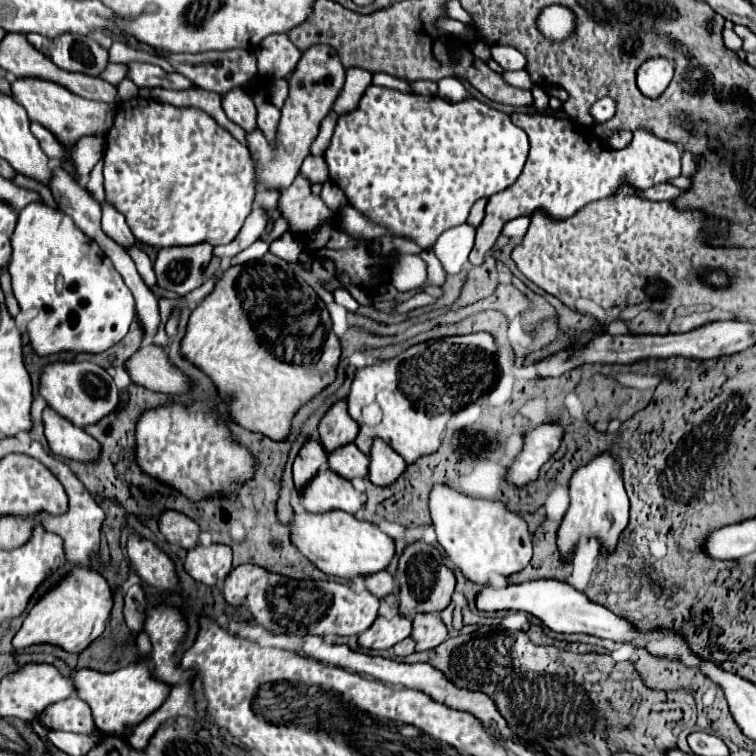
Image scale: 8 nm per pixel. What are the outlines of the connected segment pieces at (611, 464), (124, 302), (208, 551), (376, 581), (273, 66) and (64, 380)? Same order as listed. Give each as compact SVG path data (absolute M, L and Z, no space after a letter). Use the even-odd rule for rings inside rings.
M601 451L587 465L581 465L573 471L573 477L569 483L571 503L557 533L559 535L557 545L561 555L569 555L575 549L577 539L581 535L599 539L607 551L615 549L617 537L629 521L629 499L623 487L623 475L617 469L617 465L619 461L611 451Z
M33 201L19 213L15 233L11 235L13 255L9 261L9 273L13 281L13 293L23 311L37 309L37 315L27 323L27 333L33 349L39 355L51 355L59 351L85 351L101 353L119 343L135 317L135 301L125 285L123 277L115 269L107 269L107 257L97 243L79 231L73 221L59 209L49 207L43 201Z
M213 543L209 547L197 545L185 557L185 571L205 585L219 585L231 571L231 547Z
M387 571L373 573L373 577L357 577L357 585L363 585L367 591L371 591L377 597L383 597L389 593L395 593L395 595L399 593L395 579Z
M275 33L261 41L257 51L257 69L265 79L289 77L301 59L301 51L289 41L285 33Z
M55 361L45 365L39 381L39 395L47 401L47 405L69 419L77 427L85 427L97 423L109 411L115 409L119 401L119 391L113 377L95 363L77 363L77 361Z

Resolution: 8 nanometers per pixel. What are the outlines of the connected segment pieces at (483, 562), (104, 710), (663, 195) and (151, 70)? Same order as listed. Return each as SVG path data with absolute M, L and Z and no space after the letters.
M435 483L429 493L429 511L437 541L445 549L447 559L473 583L487 585L491 575L509 577L531 559L531 531L525 519L499 499L475 499L445 483Z
M141 633L135 643L139 659L135 663L129 663L123 669L117 669L115 673L101 673L95 669L73 669L73 687L75 695L81 697L93 711L95 725L107 733L107 735L121 735L123 727L137 725L143 721L149 713L161 707L161 703L167 699L171 687L163 681L157 681L149 673L149 657L151 657L151 641L147 633Z
M661 183L661 185L653 185L651 189L641 191L639 195L645 199L651 199L651 201L675 201L681 195L681 191L683 189L679 189L671 183Z
M127 63L129 73L127 77L137 85L137 87L161 87L161 89L189 89L191 81L179 73L167 73L159 65L151 63Z

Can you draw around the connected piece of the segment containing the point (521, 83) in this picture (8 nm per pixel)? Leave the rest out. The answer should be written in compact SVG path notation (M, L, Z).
M505 71L503 73L503 81L507 83L507 85L517 85L517 87L521 87L521 89L531 90L533 87L533 83L531 79L529 80L529 75L527 75L527 71Z

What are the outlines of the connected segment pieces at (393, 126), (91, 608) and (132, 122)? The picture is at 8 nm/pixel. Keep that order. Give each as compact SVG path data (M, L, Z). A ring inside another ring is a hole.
M369 85L367 91L363 93L357 109L341 115L337 119L337 125L335 125L335 131L333 131L333 137L331 137L331 143L329 147L325 149L323 157L327 161L327 167L329 167L329 181L333 181L347 197L349 205L355 207L359 213L363 213L371 223L375 225L381 225L385 227L387 231L391 231L393 235L399 235L399 237L409 237L411 241L415 241L421 249L433 249L437 237L449 229L449 227L455 227L455 225L461 225L467 221L469 217L469 209L473 207L473 203L481 197L491 197L493 193L499 193L501 189L509 187L515 183L515 179L519 177L523 165L525 165L525 159L527 159L527 151L529 151L529 141L527 141L527 135L523 129L519 129L517 125L511 123L509 115L503 113L503 111L497 111L497 109L491 109L489 105L469 97L465 101L459 101L459 103L451 103L451 101L445 101L437 95L417 95L417 93L403 93L403 91L397 91L397 89L391 89L391 87L379 87L379 85Z
M73 569L35 601L21 629L13 637L13 647L19 651L33 643L55 643L65 651L79 653L103 633L111 607L113 599L107 581L91 569Z
M135 97L135 99L129 99L129 101L121 103L119 109L117 109L117 115L115 115L113 129L107 133L107 151L105 151L103 175L105 175L105 195L107 195L107 201L111 201L115 205L115 209L125 215L131 233L141 243L153 245L157 249L171 247L171 245L195 245L195 243L201 243L201 241L207 241L211 245L229 243L229 241L235 239L235 235L239 233L243 221L247 219L247 215L253 209L255 175L253 175L253 161L249 157L247 147L243 143L239 143L227 129L219 127L215 123L215 119L211 119L205 111L193 109L193 107L173 107L173 105L167 105L167 103L159 103L155 99L141 99L141 97Z

